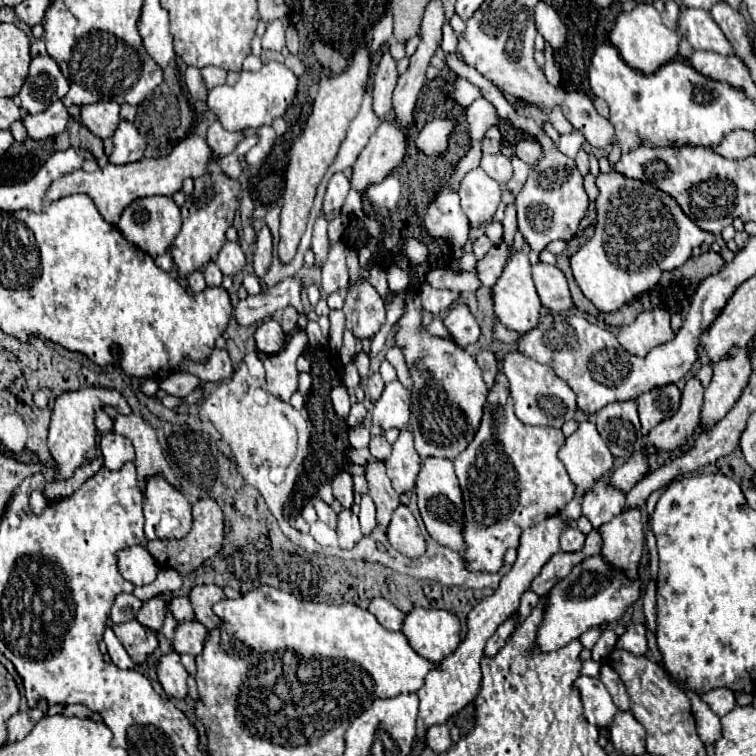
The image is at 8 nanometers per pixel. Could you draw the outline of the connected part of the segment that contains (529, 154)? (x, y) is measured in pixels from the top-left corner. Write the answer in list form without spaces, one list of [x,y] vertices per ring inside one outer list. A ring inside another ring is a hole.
[[[520,140],[516,144],[516,156],[528,164],[536,162],[542,156],[542,146],[536,140]]]

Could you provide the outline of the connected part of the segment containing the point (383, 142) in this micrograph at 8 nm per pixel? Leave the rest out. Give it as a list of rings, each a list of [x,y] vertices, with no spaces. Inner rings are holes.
[[[392,110],[384,116],[378,130],[368,140],[366,148],[358,154],[352,166],[350,186],[364,194],[370,184],[382,182],[404,158],[406,136],[392,122]]]

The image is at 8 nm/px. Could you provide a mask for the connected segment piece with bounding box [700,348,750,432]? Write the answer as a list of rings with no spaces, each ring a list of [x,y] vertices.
[[[734,348],[728,358],[714,364],[714,378],[704,392],[704,408],[700,412],[700,426],[704,432],[720,422],[742,396],[750,376],[746,352],[748,348]]]

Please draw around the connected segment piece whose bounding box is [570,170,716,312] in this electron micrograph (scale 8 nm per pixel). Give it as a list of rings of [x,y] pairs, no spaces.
[[[612,170],[608,174],[598,174],[596,176],[596,186],[598,186],[598,198],[596,198],[596,232],[594,236],[572,256],[572,272],[574,278],[584,292],[584,296],[600,310],[600,312],[614,312],[626,302],[634,300],[636,296],[652,290],[658,280],[662,270],[672,270],[684,264],[690,258],[690,252],[694,246],[700,246],[702,242],[713,244],[716,236],[709,232],[700,230],[668,196],[666,192],[660,192],[660,188],[642,182],[642,180],[632,180],[622,176],[620,172]]]

